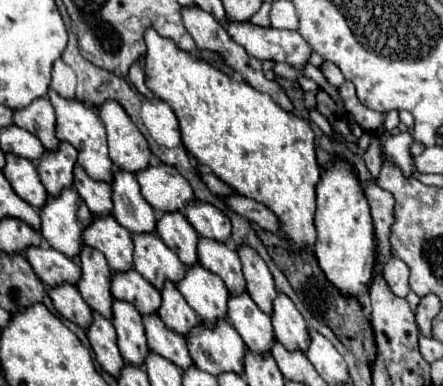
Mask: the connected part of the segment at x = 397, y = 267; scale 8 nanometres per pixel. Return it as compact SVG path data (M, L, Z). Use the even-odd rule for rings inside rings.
M387 258L383 264L383 278L395 296L405 298L409 294L409 268L403 260Z

